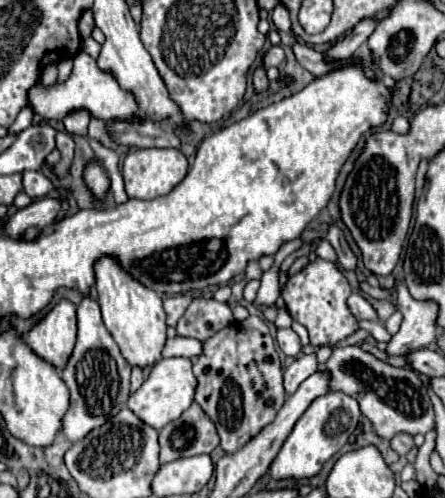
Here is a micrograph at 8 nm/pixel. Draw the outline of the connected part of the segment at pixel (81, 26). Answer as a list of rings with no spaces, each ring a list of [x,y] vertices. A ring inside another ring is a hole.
[[[89,9],[85,11],[78,22],[78,29],[82,38],[91,36],[92,30],[95,26],[92,11]]]

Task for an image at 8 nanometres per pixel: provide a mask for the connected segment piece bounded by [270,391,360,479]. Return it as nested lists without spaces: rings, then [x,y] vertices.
[[[326,393],[312,401],[312,405],[304,411],[304,415],[296,421],[292,433],[284,441],[280,453],[272,461],[270,473],[274,479],[302,479],[302,477],[314,477],[332,455],[336,455],[346,443],[348,437],[354,433],[360,419],[360,407],[358,401],[348,397],[346,393]]]

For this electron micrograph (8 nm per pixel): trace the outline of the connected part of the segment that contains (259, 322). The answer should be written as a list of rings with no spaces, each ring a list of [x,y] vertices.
[[[250,315],[244,321],[234,321],[204,343],[204,353],[194,363],[198,379],[196,403],[216,423],[220,447],[234,453],[244,447],[254,435],[274,421],[286,401],[282,387],[282,365],[274,347],[274,339],[262,317]]]

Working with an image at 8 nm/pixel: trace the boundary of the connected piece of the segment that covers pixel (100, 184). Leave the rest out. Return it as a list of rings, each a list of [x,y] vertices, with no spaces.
[[[90,163],[86,167],[84,181],[98,199],[102,199],[106,195],[108,187],[110,187],[110,179],[108,179],[108,175],[106,175],[106,171],[104,171],[104,167],[100,163]]]

